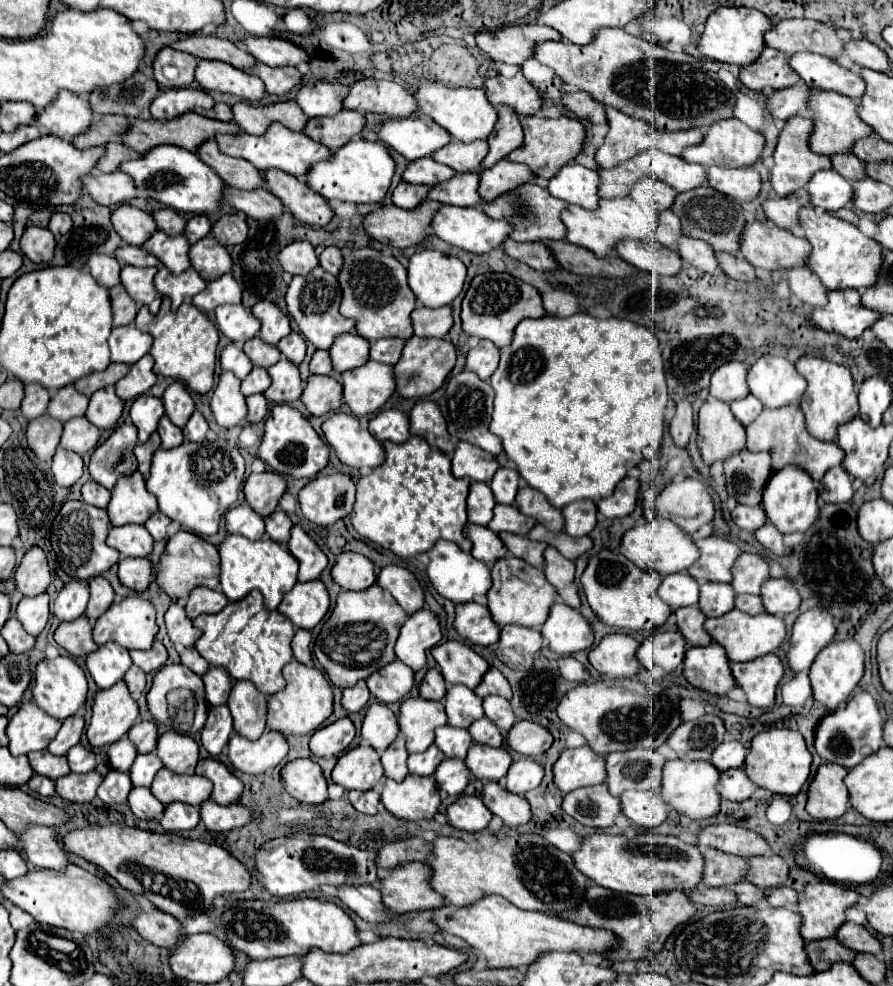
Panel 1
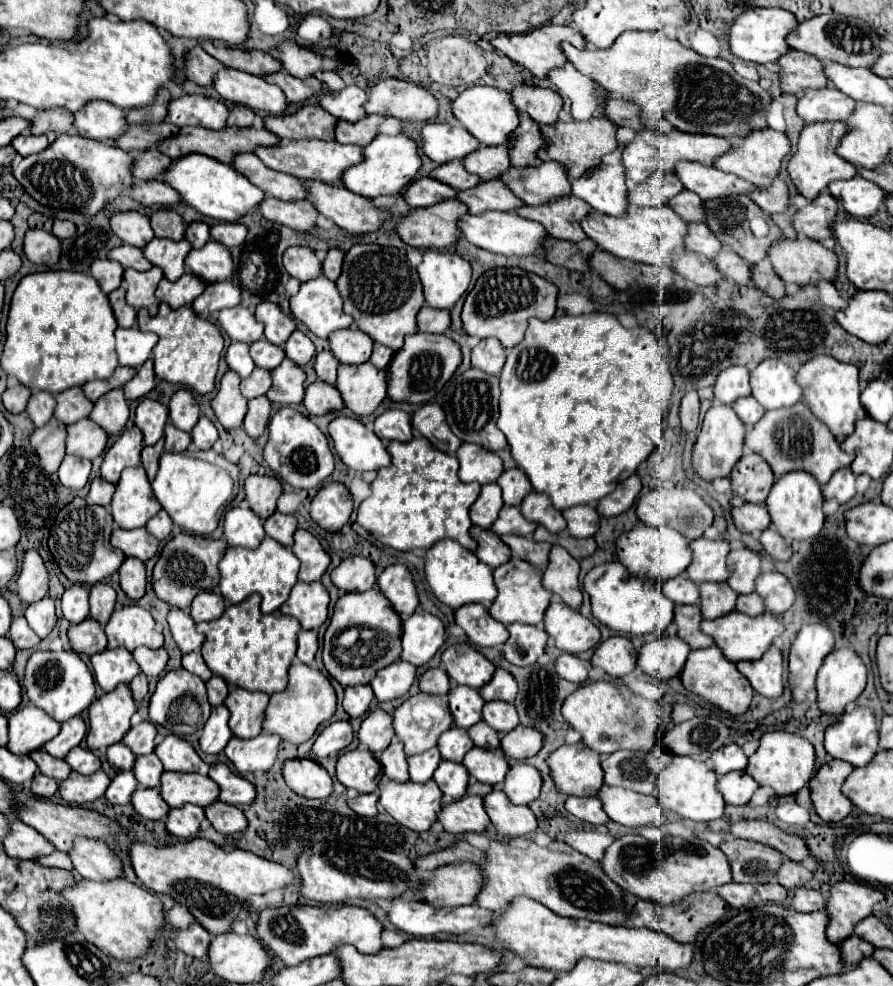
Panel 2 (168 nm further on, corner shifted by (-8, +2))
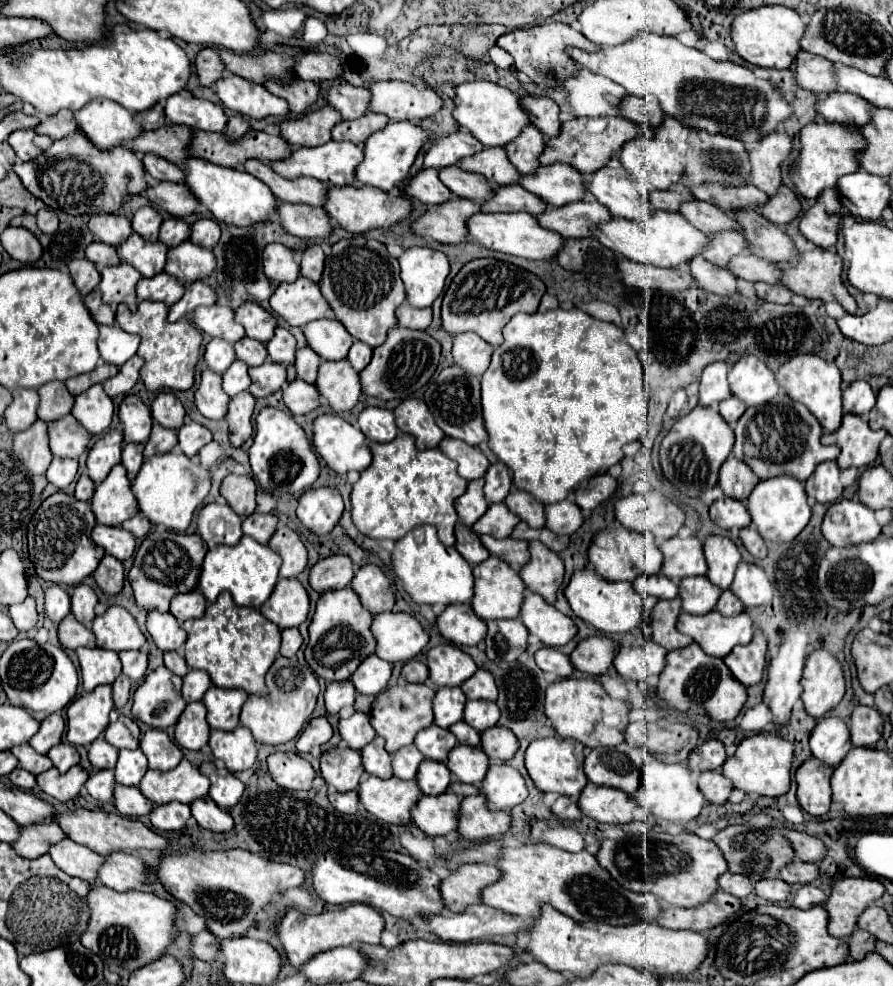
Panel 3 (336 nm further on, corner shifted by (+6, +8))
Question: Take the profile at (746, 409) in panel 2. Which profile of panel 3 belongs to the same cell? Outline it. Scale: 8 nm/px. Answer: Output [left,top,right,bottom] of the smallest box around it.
[719,396,747,428]

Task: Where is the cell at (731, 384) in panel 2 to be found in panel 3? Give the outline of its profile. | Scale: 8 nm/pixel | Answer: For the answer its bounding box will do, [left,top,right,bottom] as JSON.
[699,362,731,406]

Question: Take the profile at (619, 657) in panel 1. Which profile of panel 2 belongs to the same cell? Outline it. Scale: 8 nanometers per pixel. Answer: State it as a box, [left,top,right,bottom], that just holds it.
[593,636,637,678]

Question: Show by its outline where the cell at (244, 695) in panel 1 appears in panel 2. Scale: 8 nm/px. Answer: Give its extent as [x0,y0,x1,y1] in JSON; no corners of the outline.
[225,688,269,738]

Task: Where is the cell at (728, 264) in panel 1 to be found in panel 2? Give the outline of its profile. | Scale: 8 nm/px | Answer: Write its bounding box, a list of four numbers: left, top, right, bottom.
[751,266,785,298]

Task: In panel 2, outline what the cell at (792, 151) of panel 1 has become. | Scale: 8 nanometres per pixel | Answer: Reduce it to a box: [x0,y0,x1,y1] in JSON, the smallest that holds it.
[787,122,855,200]

